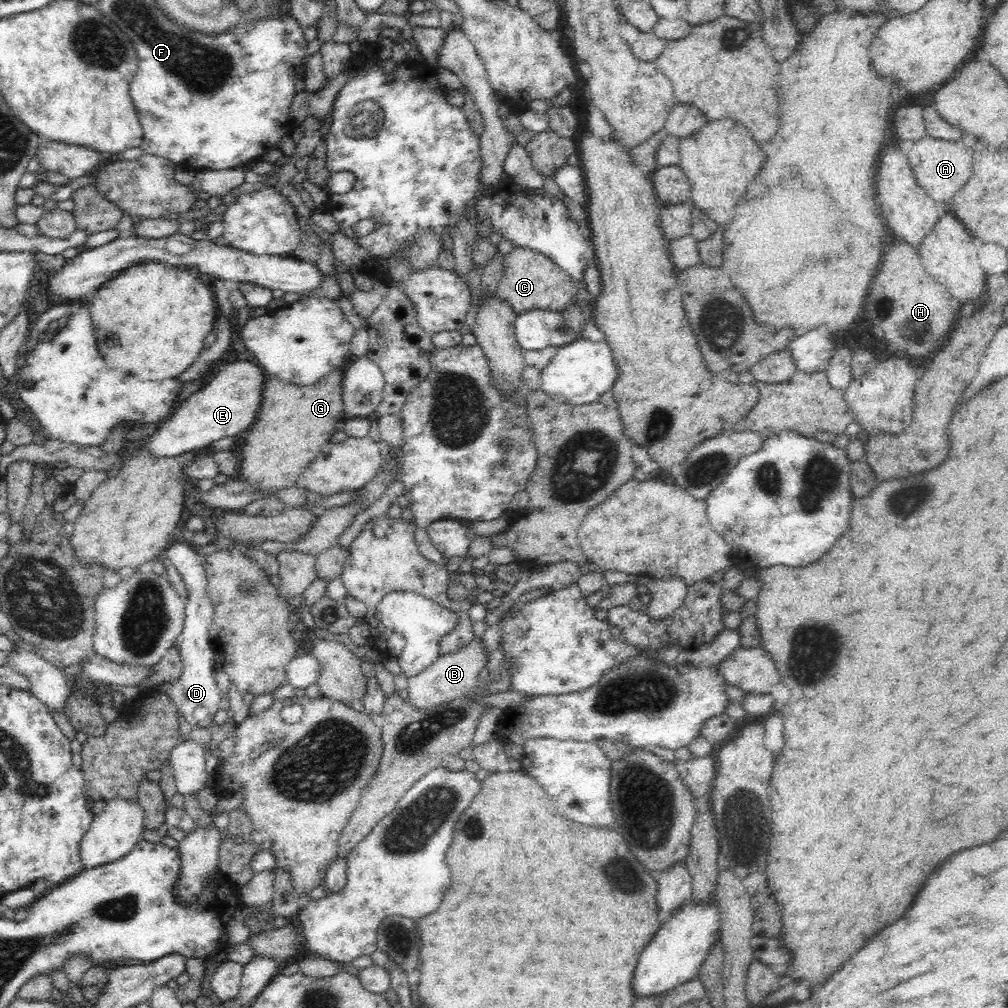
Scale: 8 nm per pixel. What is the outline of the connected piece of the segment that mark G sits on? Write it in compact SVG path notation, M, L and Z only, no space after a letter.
M346 366L340 367L308 386L268 376L256 420L240 437L242 448L234 478L264 491L295 486L300 473L319 455L345 420L341 397L345 369Z

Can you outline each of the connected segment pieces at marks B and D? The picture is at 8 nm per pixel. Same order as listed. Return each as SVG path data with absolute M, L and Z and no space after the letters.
M475 636L466 646L450 654L441 654L428 668L408 680L408 702L415 708L440 706L444 702L462 698L478 686L478 677L482 668L488 664L488 651L484 647L482 636Z
M171 542L168 546L168 557L185 582L188 594L184 612L184 628L182 628L178 644L183 671L182 676L176 682L160 683L156 689L170 696L170 701L178 707L192 728L206 728L206 726L214 725L220 717L218 710L220 710L221 694L215 681L215 672L218 666L209 637L213 606L207 591L207 577L203 567L205 556L198 555L188 543Z

